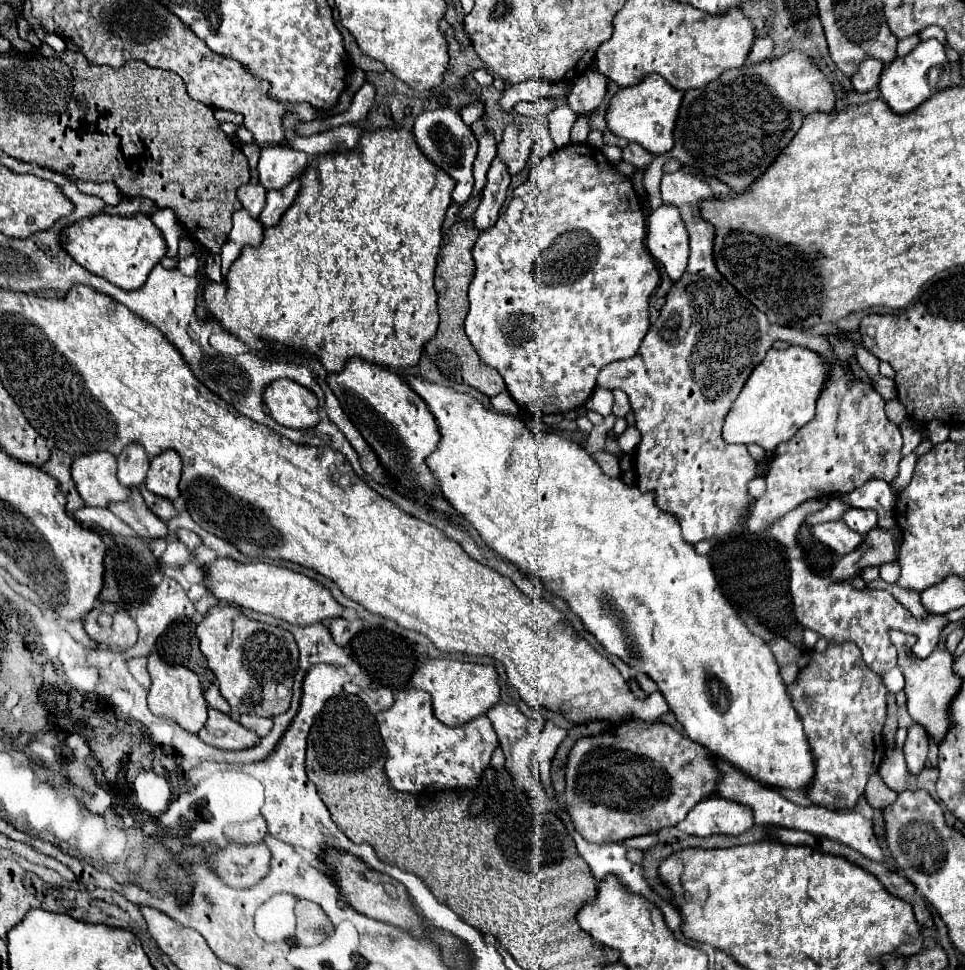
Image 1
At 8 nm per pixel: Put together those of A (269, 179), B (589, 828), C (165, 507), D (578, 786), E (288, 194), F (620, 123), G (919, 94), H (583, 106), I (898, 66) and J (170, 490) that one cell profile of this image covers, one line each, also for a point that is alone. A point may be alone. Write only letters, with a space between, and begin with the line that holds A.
A
B D
C
E
F
G I
H
J

